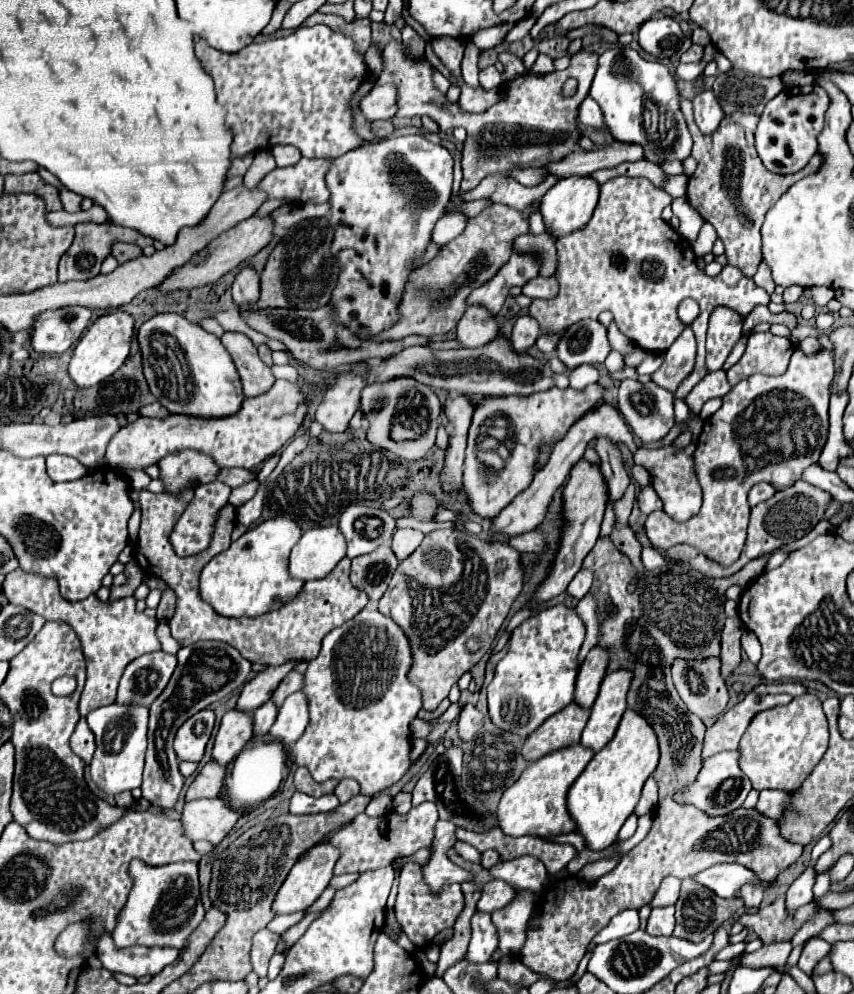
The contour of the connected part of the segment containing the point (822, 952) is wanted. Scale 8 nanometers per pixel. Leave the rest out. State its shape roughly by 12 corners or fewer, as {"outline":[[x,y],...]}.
{"outline":[[812,938],[802,950],[798,968],[810,974],[830,952],[830,944]]}

